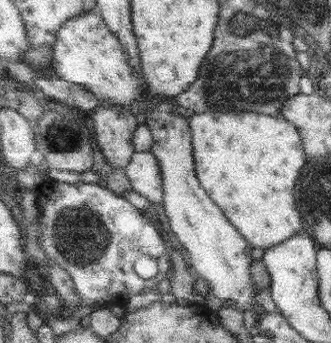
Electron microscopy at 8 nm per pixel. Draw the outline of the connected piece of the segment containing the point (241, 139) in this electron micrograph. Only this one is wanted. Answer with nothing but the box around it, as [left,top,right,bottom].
[190,110,308,251]

